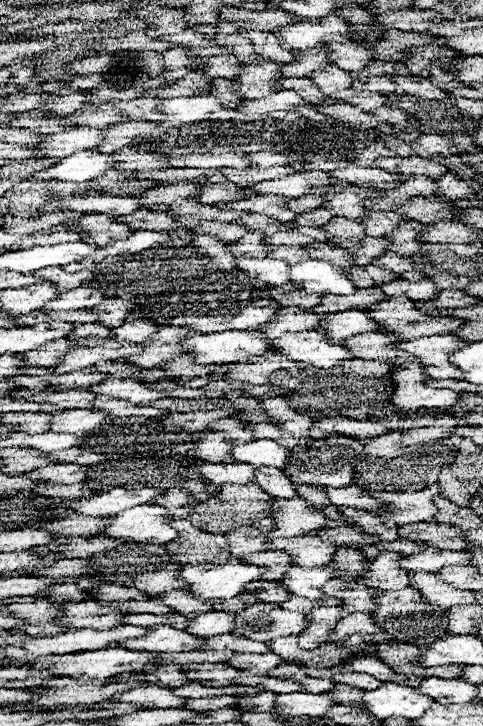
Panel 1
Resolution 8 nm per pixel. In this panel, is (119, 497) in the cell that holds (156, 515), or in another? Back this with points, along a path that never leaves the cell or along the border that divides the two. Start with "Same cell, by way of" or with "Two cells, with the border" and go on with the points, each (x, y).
Two cells, with the border (111, 517), (114, 517), (116, 514), (119, 514), (120, 512), (125, 512), (127, 509), (133, 508), (134, 506), (153, 503)

